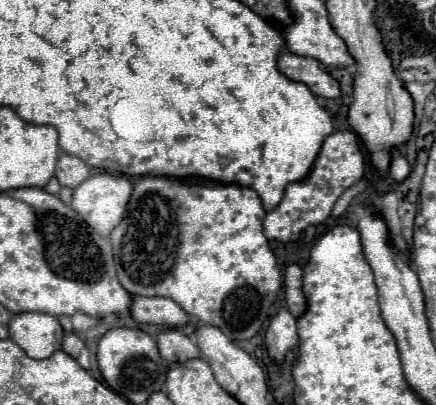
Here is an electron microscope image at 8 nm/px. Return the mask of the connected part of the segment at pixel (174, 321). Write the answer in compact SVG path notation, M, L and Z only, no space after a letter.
M136 295L130 307L130 315L138 323L166 325L172 329L186 327L190 323L188 313L168 297L140 297Z

